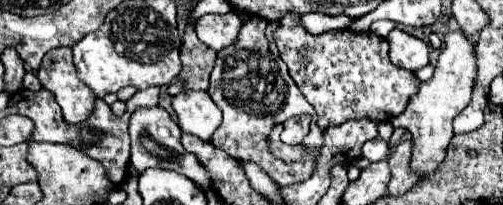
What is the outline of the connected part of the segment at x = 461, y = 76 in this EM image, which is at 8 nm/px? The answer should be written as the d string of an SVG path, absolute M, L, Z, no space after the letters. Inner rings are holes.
M460 29L448 31L444 35L444 47L438 55L436 71L432 79L420 85L420 91L408 101L408 107L402 115L392 119L394 127L408 129L414 143L412 167L420 173L420 179L430 175L436 165L444 159L446 147L452 139L452 119L470 103L472 87L476 81L476 43L472 43Z

